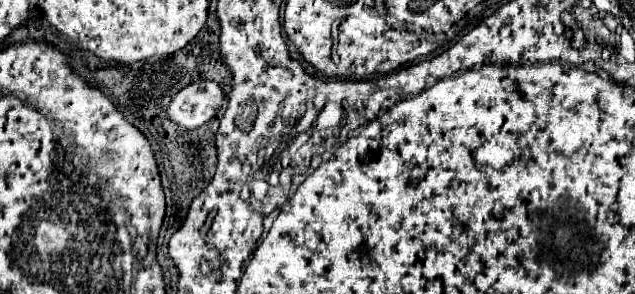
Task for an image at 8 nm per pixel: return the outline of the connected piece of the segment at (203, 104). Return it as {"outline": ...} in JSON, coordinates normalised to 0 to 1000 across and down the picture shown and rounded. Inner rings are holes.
{"outline":[[[318,272],[287,299],[271,333],[261,388],[283,435],[312,435],[340,395],[350,347],[350,299],[340,279]]]}

